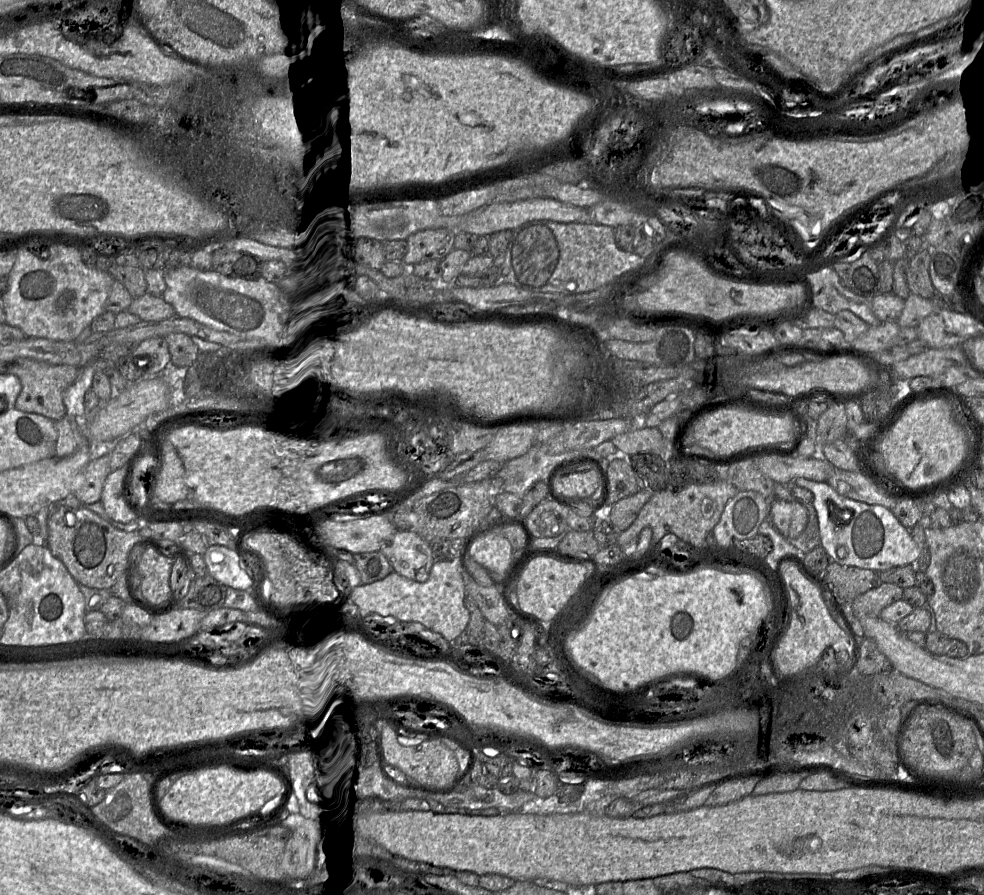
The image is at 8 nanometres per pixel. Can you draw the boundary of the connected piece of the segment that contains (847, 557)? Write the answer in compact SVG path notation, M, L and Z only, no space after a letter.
M797 478L794 483L808 489L814 495L812 505L817 512L821 546L832 561L840 565L870 569L875 572L914 565L918 561L917 544L909 530L899 522L891 509L844 497L827 482Z

